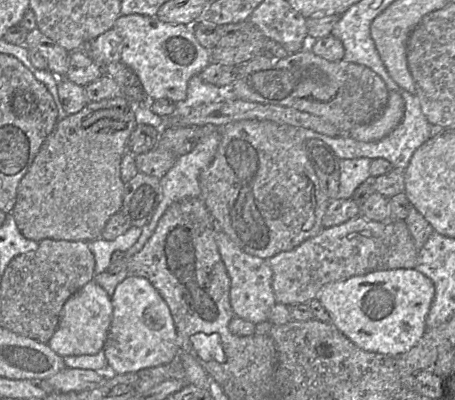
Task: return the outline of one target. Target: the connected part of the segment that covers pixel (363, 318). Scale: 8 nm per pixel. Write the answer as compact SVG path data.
M416 269L374 271L326 285L317 299L330 315L331 323L357 347L364 351L388 356L407 353L423 337L426 317L435 296L433 282Z

